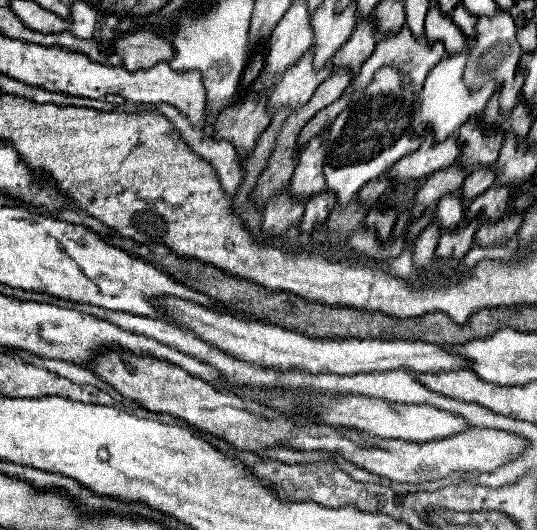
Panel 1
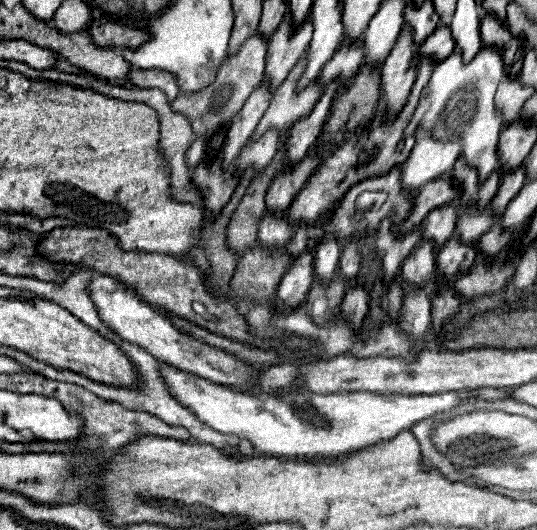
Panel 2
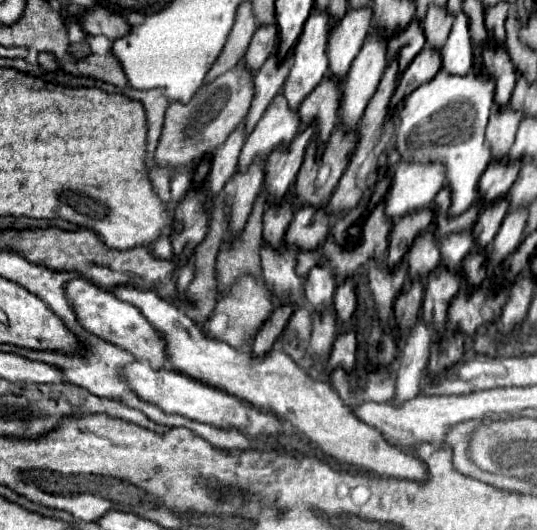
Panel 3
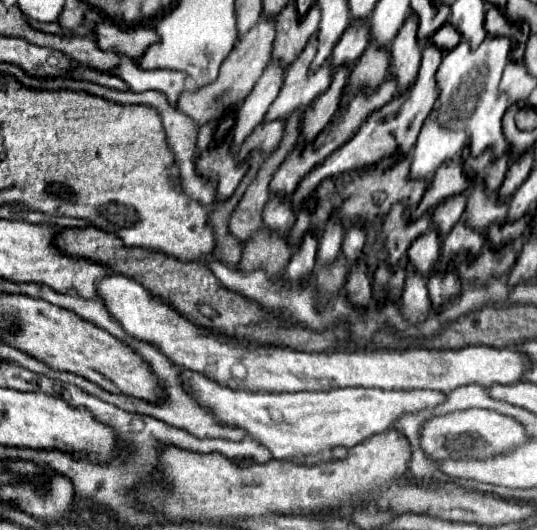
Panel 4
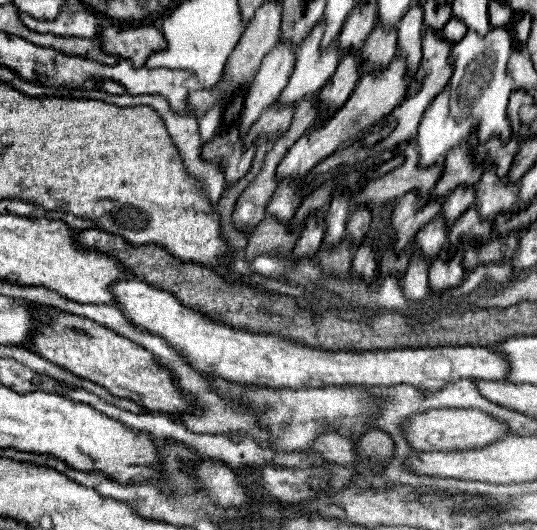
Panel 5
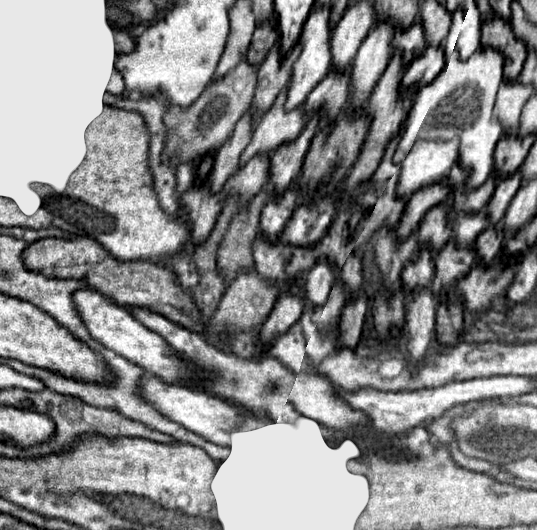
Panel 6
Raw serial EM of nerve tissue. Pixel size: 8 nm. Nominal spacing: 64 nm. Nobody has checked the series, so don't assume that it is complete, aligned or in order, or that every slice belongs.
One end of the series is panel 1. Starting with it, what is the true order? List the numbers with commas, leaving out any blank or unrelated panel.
1, 5, 4, 2, 6, 3

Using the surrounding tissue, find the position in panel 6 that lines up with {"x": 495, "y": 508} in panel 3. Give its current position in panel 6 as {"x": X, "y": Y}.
{"x": 499, "y": 498}

